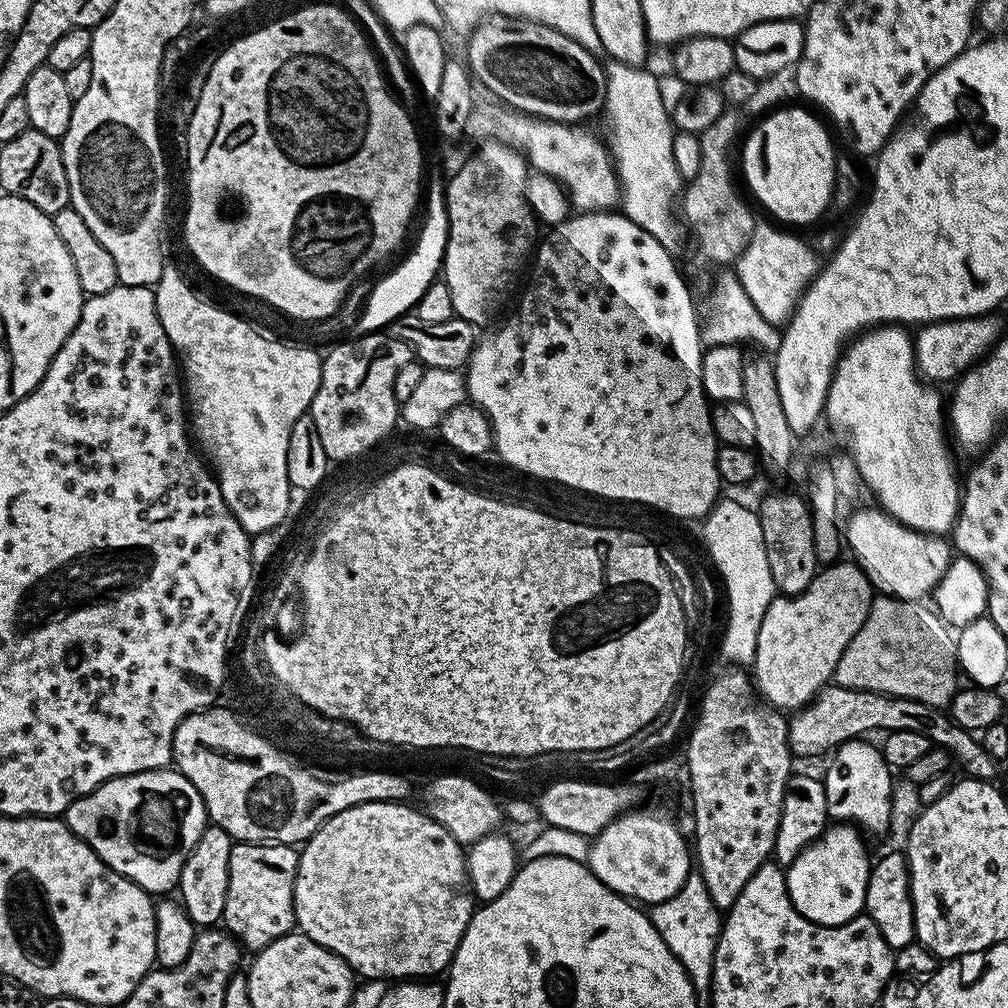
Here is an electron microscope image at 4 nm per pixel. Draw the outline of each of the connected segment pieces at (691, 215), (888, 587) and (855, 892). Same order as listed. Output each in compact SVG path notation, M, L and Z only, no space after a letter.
M725 110L716 122L710 124L699 135L702 146L702 170L693 180L683 185L678 200L678 212L682 217L690 240L696 243L696 260L700 264L735 265L736 260L746 250L757 217L752 217L748 204L736 197L736 184L732 181L732 164L728 161L728 151L732 148L732 139L740 132L740 120L737 113Z
M871 507L854 513L849 520L847 517L846 523L843 525L842 540L847 551L848 548L852 551L851 559L866 574L873 589L881 596L893 596L895 600L915 600L917 602L931 597L938 582L942 582L942 574L946 574L946 570L954 558L953 545L944 536L931 536L925 532L907 528L879 507Z
M847 822L833 823L813 844L806 846L792 864L787 865L788 896L792 905L810 922L837 928L864 912L866 882L873 861L868 860L868 848L863 838L857 827Z

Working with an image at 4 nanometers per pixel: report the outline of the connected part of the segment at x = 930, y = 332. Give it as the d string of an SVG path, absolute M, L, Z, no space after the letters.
M996 314L987 316L967 316L961 320L937 320L934 324L925 324L915 333L916 367L925 381L955 381L965 370L988 355L993 344L1000 339L1002 329Z

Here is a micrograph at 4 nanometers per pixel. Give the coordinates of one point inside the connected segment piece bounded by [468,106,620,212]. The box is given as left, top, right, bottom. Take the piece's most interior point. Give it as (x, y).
(581, 163)

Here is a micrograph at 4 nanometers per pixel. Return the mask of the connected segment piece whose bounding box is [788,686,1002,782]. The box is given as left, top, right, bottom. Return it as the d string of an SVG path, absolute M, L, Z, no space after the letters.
M825 686L809 704L799 709L788 721L788 745L792 748L793 757L820 756L823 752L831 753L848 740L867 737L867 732L887 734L898 730L911 730L913 734L922 734L935 747L944 748L951 755L951 759L964 767L963 775L974 780L995 781L996 775L1002 768L1001 761L985 750L983 743L973 733L958 726L951 715L943 707L933 706L921 700L911 700L905 696L887 696L884 692L867 692L864 688L841 688L839 686Z

